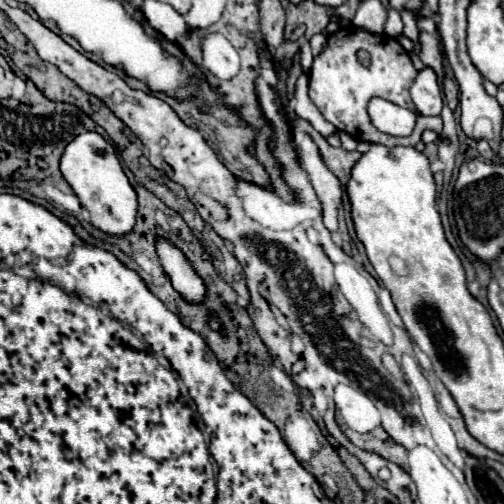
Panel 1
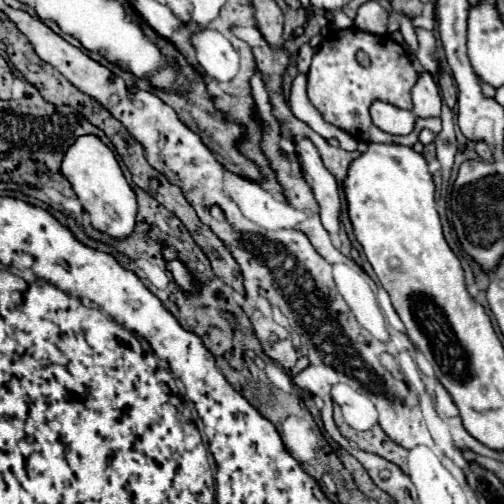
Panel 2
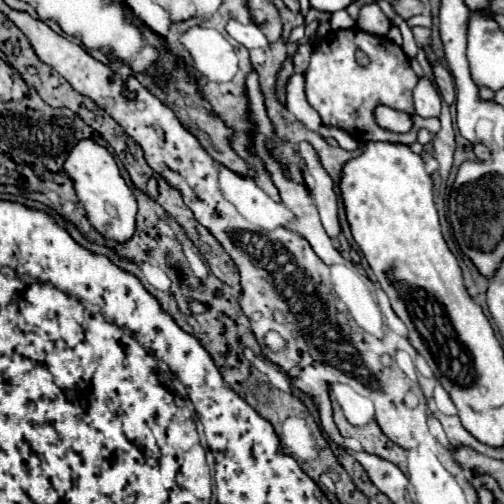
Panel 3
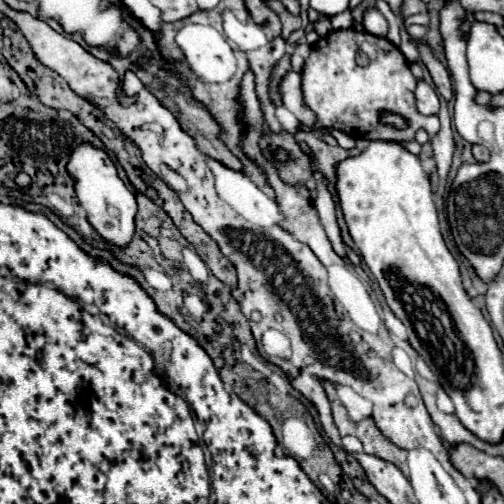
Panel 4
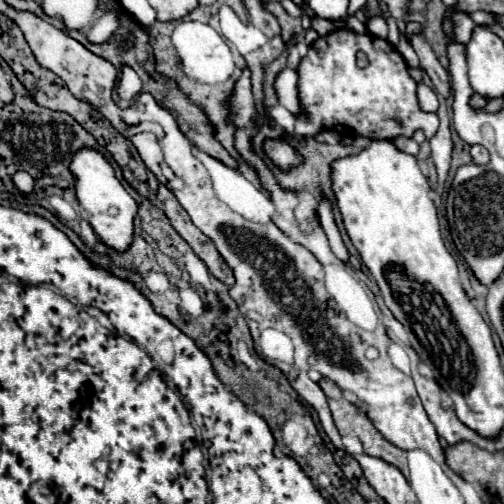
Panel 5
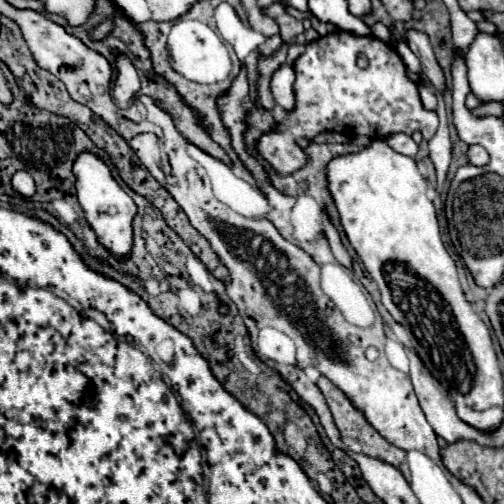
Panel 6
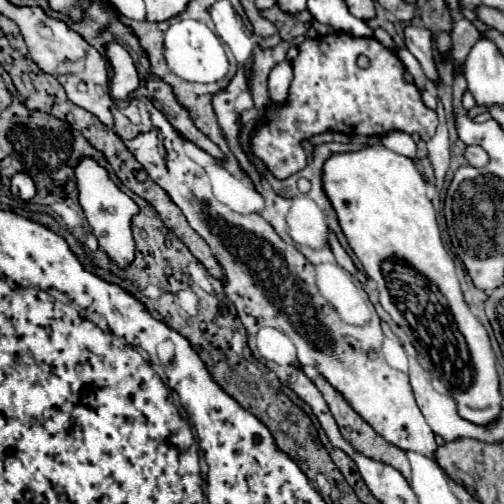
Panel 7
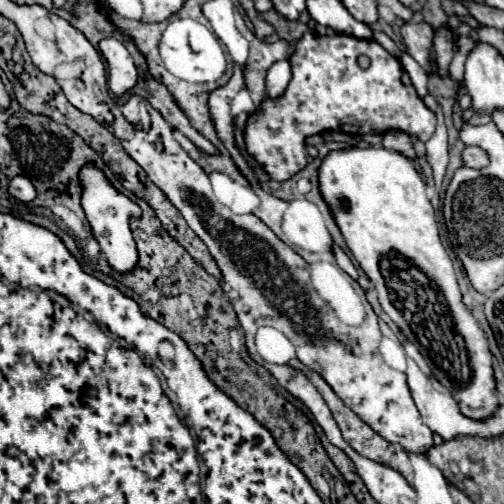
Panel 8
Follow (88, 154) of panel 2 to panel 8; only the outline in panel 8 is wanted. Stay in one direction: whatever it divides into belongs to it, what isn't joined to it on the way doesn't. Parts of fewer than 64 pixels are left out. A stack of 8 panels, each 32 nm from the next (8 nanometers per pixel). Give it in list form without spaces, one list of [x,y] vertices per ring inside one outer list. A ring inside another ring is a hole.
[[[88,164],[82,168],[80,172],[80,180],[82,180],[82,208],[86,212],[86,218],[90,222],[92,234],[96,238],[96,242],[100,244],[102,254],[106,256],[108,264],[112,266],[114,272],[118,274],[128,274],[138,266],[138,250],[128,226],[128,218],[140,217],[141,208],[128,200],[126,196],[122,196],[104,176],[102,170],[98,170],[94,164]]]

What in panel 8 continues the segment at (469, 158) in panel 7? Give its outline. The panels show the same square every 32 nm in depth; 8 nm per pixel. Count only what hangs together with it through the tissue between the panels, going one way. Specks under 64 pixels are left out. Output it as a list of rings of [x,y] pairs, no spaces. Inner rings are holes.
[[[466,146],[464,152],[462,152],[462,162],[468,168],[480,170],[480,168],[488,166],[488,154],[482,148],[478,148],[478,146]]]

